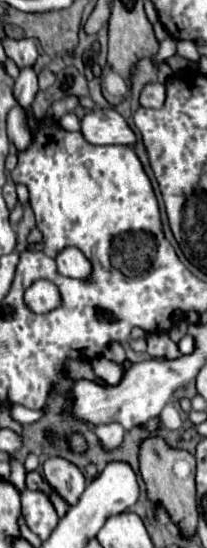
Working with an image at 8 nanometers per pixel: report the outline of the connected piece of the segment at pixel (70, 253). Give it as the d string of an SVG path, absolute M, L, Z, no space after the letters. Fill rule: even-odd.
M65 247L55 255L55 263L61 275L85 279L91 271L87 257L77 247Z

